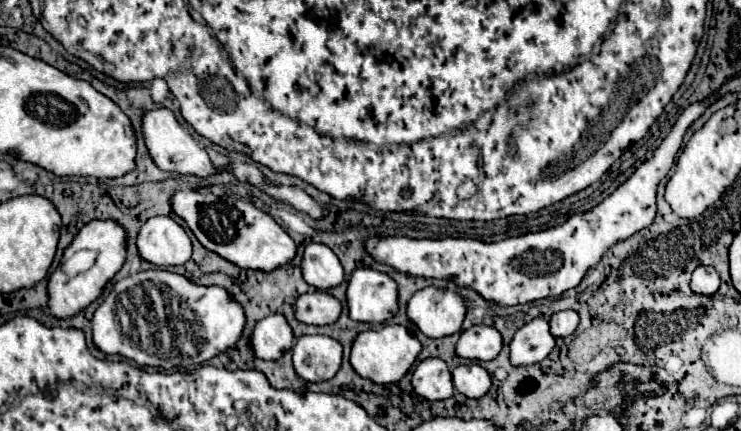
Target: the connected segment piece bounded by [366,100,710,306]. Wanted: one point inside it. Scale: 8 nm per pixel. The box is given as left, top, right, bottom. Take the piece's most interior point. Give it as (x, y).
(517, 270)

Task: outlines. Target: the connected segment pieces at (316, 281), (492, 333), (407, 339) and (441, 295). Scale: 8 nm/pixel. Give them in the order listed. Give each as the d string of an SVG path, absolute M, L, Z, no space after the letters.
M308 244L302 262L304 280L318 290L328 290L344 280L344 268L338 256L326 244Z
M472 326L460 334L456 354L470 360L492 360L502 350L502 336L494 326Z
M390 324L390 326L382 326L380 330L362 332L352 344L350 362L354 364L354 370L362 378L374 380L376 384L390 384L390 382L398 382L408 372L408 366L414 364L420 350L422 350L420 340L414 334L410 334L406 326Z
M428 286L408 302L408 318L428 336L442 338L456 334L466 316L466 300L456 290Z

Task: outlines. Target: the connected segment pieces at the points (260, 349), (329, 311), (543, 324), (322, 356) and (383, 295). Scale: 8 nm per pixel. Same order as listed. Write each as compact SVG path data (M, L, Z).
M270 314L262 318L252 334L254 354L262 360L278 360L294 344L292 328L284 314Z
M312 292L300 296L294 308L298 320L306 324L334 324L342 314L342 304L326 292Z
M534 318L526 322L510 342L510 362L518 366L542 362L550 350L554 348L556 340L550 334L550 326L546 318Z
M300 336L292 352L296 374L308 382L334 378L342 362L342 346L330 336Z
M356 268L348 280L346 300L352 320L382 324L398 312L398 284L386 272Z

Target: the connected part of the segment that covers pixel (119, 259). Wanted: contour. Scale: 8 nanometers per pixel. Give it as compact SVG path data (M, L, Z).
M92 220L88 224L84 224L80 228L80 232L76 234L76 238L72 240L72 244L66 248L64 256L72 256L76 250L80 248L96 248L98 250L98 260L94 264L94 268L90 268L86 274L78 274L78 276L68 276L62 272L62 268L58 266L48 282L48 294L50 294L50 308L52 314L58 318L70 318L74 316L78 310L86 308L90 302L94 302L104 286L114 278L114 274L124 266L126 262L126 230L116 222L116 220Z

